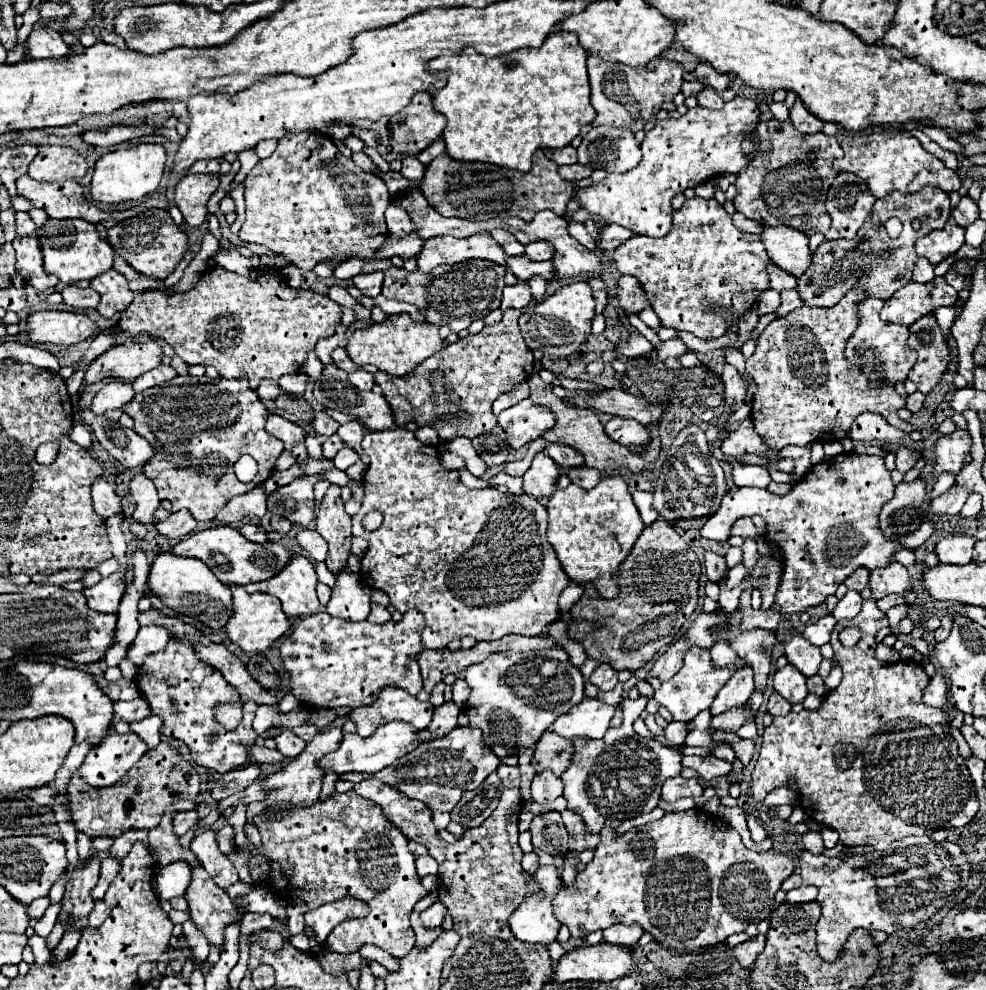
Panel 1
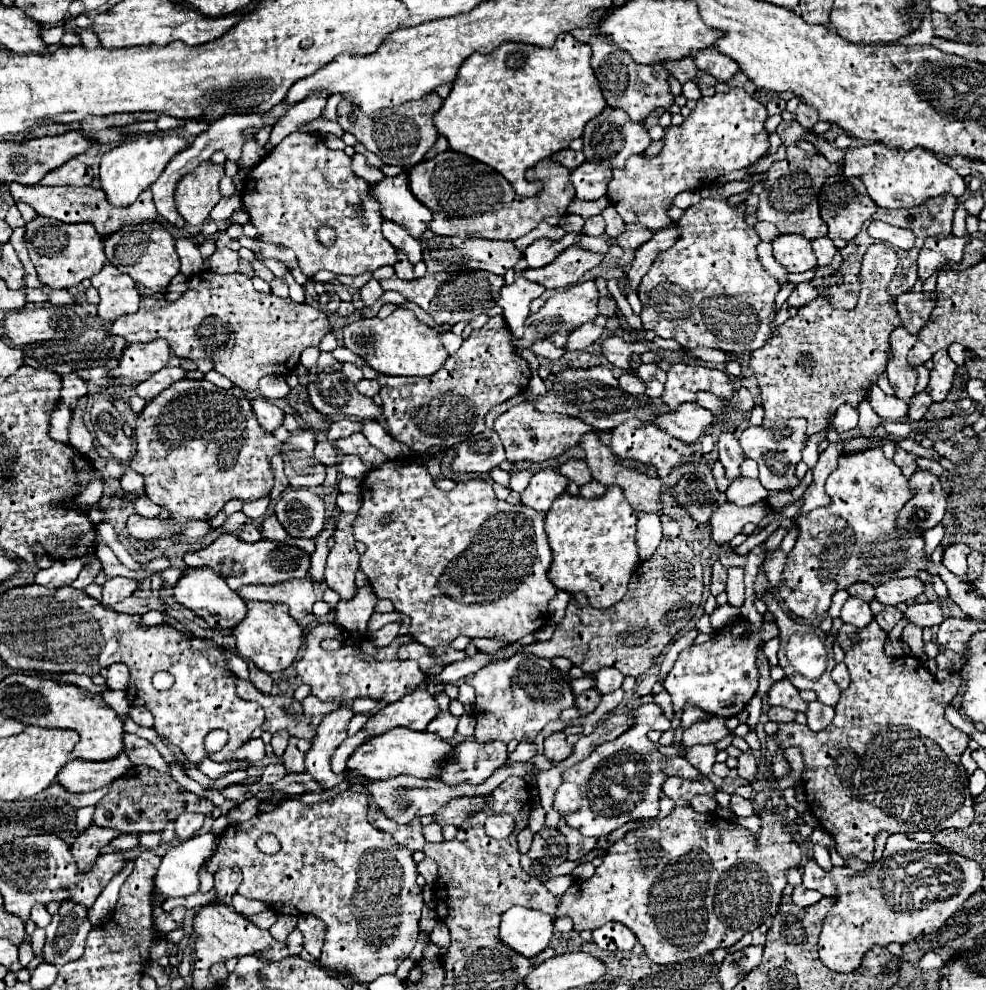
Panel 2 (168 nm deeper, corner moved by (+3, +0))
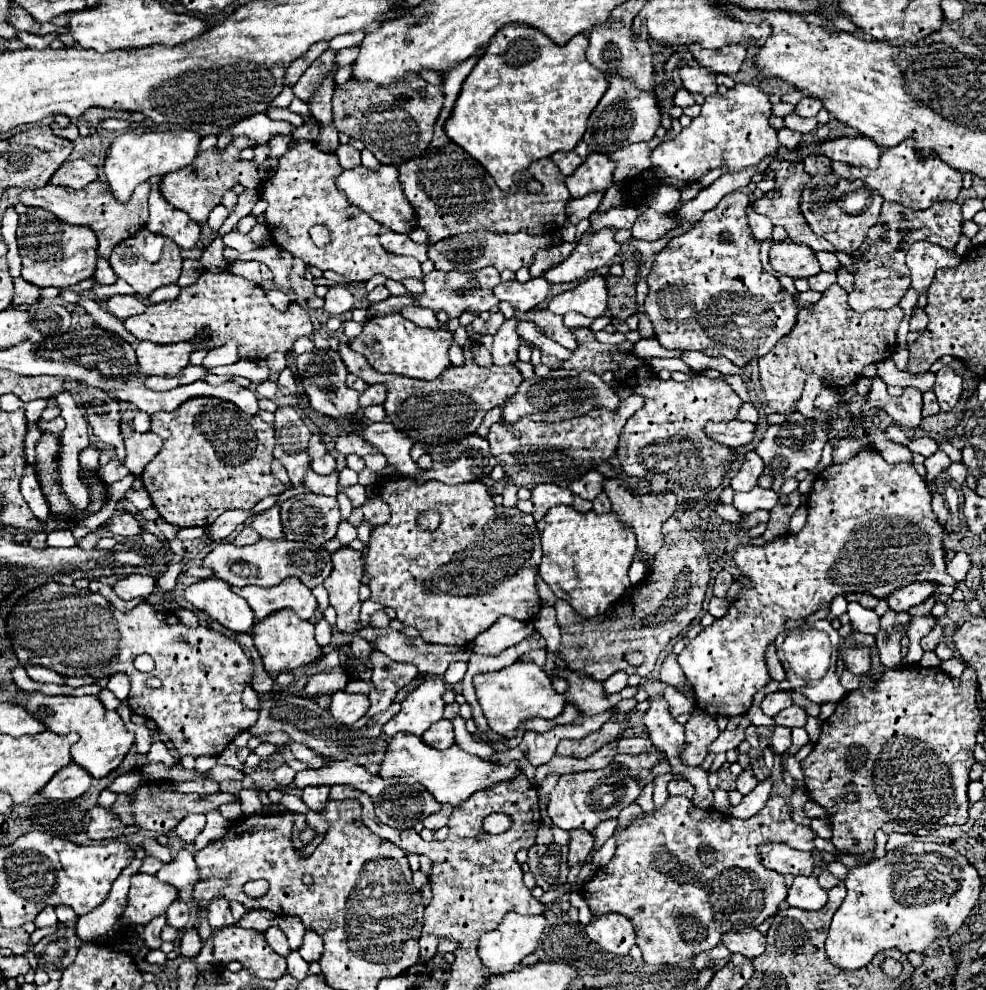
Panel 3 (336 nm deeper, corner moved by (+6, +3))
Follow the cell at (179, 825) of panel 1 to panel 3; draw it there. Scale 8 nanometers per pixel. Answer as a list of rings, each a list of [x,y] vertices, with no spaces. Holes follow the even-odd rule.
[[[188,814],[186,818],[180,820],[180,824],[174,828],[174,832],[184,840],[184,842],[194,842],[206,824],[206,818],[203,814]]]

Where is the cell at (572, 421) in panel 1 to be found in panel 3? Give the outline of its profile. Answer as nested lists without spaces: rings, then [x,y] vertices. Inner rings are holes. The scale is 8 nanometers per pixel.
[[[608,478],[604,482],[604,492],[608,494],[610,502],[612,502],[612,510],[618,514],[618,518],[626,524],[630,524],[636,532],[636,538],[638,538],[638,550],[642,554],[646,554],[646,564],[652,562],[652,556],[660,550],[662,546],[662,532],[660,532],[660,526],[664,524],[666,518],[670,518],[676,510],[676,496],[672,492],[668,494],[634,494],[632,490],[624,488],[622,482],[618,478]]]

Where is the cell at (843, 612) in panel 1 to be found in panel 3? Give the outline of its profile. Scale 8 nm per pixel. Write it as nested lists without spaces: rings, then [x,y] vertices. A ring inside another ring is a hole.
[[[848,602],[848,616],[850,616],[850,624],[854,626],[854,630],[876,636],[880,626],[878,626],[878,616],[874,610],[868,610],[856,602]]]

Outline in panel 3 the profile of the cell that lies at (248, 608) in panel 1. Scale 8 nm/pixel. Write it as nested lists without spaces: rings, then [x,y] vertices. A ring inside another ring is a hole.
[[[292,610],[272,612],[268,618],[262,618],[252,628],[252,640],[256,650],[262,656],[264,668],[270,674],[278,674],[284,670],[294,670],[308,662],[314,662],[320,656],[320,646],[314,640],[314,624],[298,618]]]

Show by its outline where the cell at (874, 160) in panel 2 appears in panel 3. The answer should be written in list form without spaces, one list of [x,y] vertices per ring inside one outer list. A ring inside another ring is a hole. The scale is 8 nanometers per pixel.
[[[904,140],[902,144],[882,152],[880,166],[876,170],[868,170],[862,166],[854,166],[854,168],[850,166],[850,180],[854,178],[860,178],[866,186],[870,186],[884,200],[898,202],[912,210],[924,210],[934,200],[956,200],[958,192],[962,190],[962,174],[946,166],[936,154],[922,158],[920,152],[916,150],[916,142],[912,140]]]

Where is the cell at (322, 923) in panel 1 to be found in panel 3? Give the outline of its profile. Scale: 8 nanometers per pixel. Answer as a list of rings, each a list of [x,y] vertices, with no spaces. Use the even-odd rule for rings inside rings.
[[[306,930],[304,940],[302,940],[302,946],[300,946],[298,952],[300,952],[300,956],[306,962],[320,960],[320,954],[322,954],[322,938],[314,930]]]

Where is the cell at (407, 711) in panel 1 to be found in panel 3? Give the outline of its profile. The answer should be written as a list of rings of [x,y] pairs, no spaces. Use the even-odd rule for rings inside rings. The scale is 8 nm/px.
[[[426,678],[402,700],[400,712],[384,724],[382,732],[386,736],[394,736],[398,732],[422,736],[434,722],[442,718],[444,690],[446,684],[442,678]]]

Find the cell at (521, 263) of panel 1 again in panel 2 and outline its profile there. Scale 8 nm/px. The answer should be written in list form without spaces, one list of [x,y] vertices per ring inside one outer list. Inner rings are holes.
[[[571,247],[563,251],[551,265],[545,265],[543,269],[527,269],[523,271],[523,277],[529,281],[535,281],[547,289],[563,289],[569,285],[575,285],[581,281],[581,277],[601,265],[605,255],[587,251],[583,247]]]

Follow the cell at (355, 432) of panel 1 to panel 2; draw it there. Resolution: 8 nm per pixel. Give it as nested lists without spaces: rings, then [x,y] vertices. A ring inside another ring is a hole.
[[[355,433],[355,435],[347,437],[347,439],[335,441],[335,447],[343,455],[359,455],[359,457],[365,457],[369,453],[369,449],[371,449],[371,443],[367,441],[367,437],[363,433]]]

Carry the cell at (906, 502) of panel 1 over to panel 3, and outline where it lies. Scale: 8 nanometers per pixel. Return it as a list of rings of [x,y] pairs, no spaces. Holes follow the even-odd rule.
[[[940,450],[936,454],[932,454],[930,458],[926,458],[924,460],[924,466],[926,466],[926,482],[928,484],[934,484],[934,480],[938,478],[938,474],[942,474],[950,464],[952,464],[952,460],[944,452],[940,452]]]

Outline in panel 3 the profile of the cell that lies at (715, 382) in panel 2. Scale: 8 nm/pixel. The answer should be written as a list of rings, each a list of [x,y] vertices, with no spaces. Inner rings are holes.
[[[574,328],[574,336],[580,344],[578,350],[574,350],[574,354],[562,364],[564,368],[582,372],[586,370],[594,370],[598,374],[612,370],[616,380],[624,382],[626,386],[632,388],[634,394],[642,394],[646,398],[646,404],[632,416],[628,418],[628,422],[624,424],[624,430],[620,434],[620,442],[618,442],[618,450],[616,456],[622,464],[622,470],[628,476],[638,476],[638,478],[646,478],[652,484],[652,492],[674,492],[678,496],[682,496],[684,500],[688,498],[696,498],[696,490],[712,490],[716,486],[720,486],[724,472],[728,470],[728,464],[732,462],[732,452],[730,448],[706,438],[704,434],[704,424],[708,420],[732,420],[738,414],[738,408],[742,404],[742,398],[720,378],[712,380],[708,376],[698,376],[686,382],[676,382],[676,380],[660,380],[658,376],[654,376],[650,372],[648,366],[644,366],[644,360],[636,358],[632,352],[630,354],[618,354],[614,344],[600,344],[598,340],[594,340],[594,336],[590,334],[588,328]]]

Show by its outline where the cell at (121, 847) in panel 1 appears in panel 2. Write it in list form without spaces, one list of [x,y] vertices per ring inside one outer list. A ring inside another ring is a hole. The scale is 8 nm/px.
[[[141,833],[139,841],[141,841],[141,847],[153,849],[153,847],[161,845],[161,835],[159,833]]]

